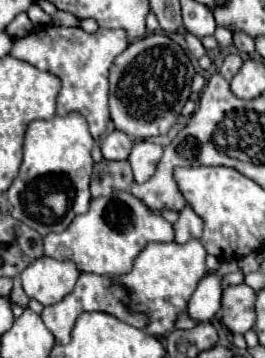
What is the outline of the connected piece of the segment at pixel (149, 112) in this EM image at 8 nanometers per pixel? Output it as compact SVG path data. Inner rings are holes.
M154 32L128 44L114 64L118 68L110 70L110 116L116 130L132 138L166 134L178 120L190 96L192 78L196 76L186 52L166 34Z

